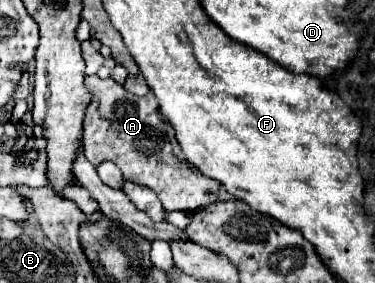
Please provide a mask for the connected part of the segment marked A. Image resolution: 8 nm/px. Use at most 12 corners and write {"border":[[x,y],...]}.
{"border":[[151,92],[89,104],[83,148],[151,188],[165,212],[221,184],[181,156]]}

